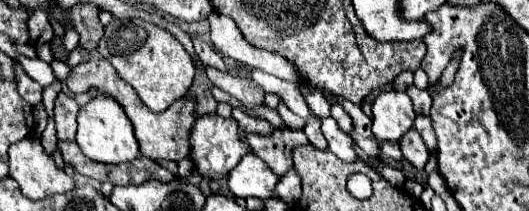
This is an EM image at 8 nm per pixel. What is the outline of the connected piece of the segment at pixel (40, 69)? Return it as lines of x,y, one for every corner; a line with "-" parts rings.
16,55
16,59
20,61
20,65
22,65
22,69
34,79
34,81
38,81
42,87
46,87
46,85
50,85
54,79
56,79
56,75
54,75
54,71
52,71
52,67
48,65
48,63
44,63
42,59
28,59
28,57
24,57
24,55

